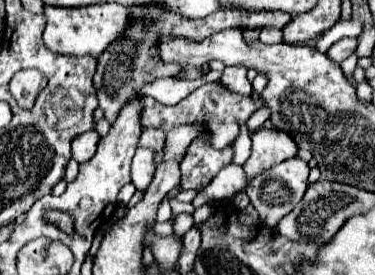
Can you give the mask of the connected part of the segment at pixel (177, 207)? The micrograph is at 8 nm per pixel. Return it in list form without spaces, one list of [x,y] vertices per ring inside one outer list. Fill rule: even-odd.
[[[172,198],[169,200],[169,203],[171,205],[172,208],[172,220],[175,220],[176,216],[180,213],[189,213],[189,214],[193,214],[195,211],[194,206],[191,203],[184,203],[184,202],[180,202],[175,198]]]

